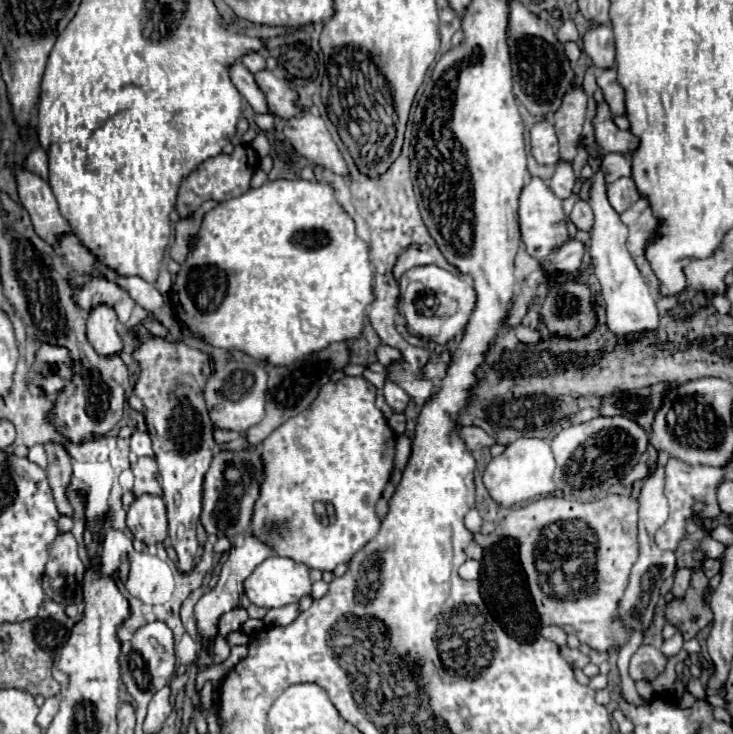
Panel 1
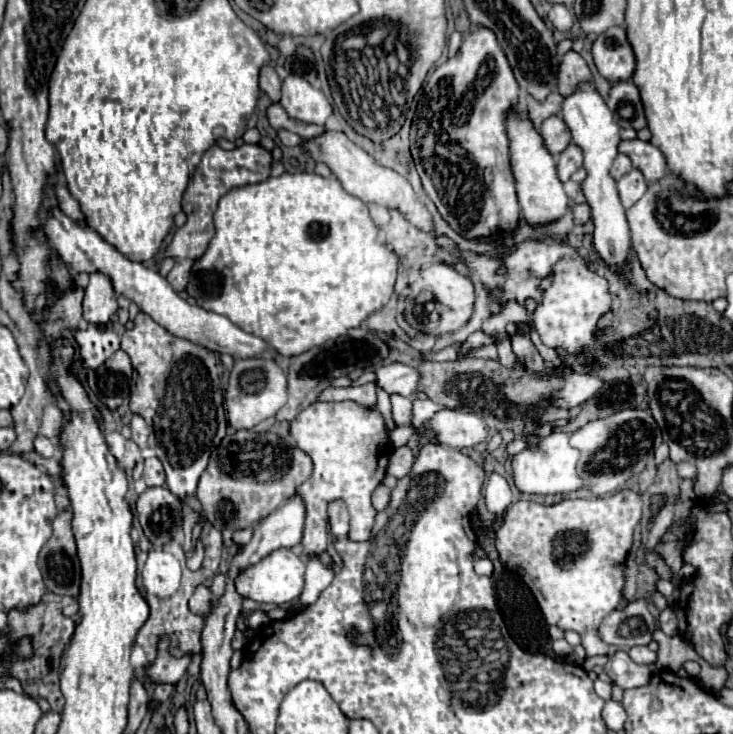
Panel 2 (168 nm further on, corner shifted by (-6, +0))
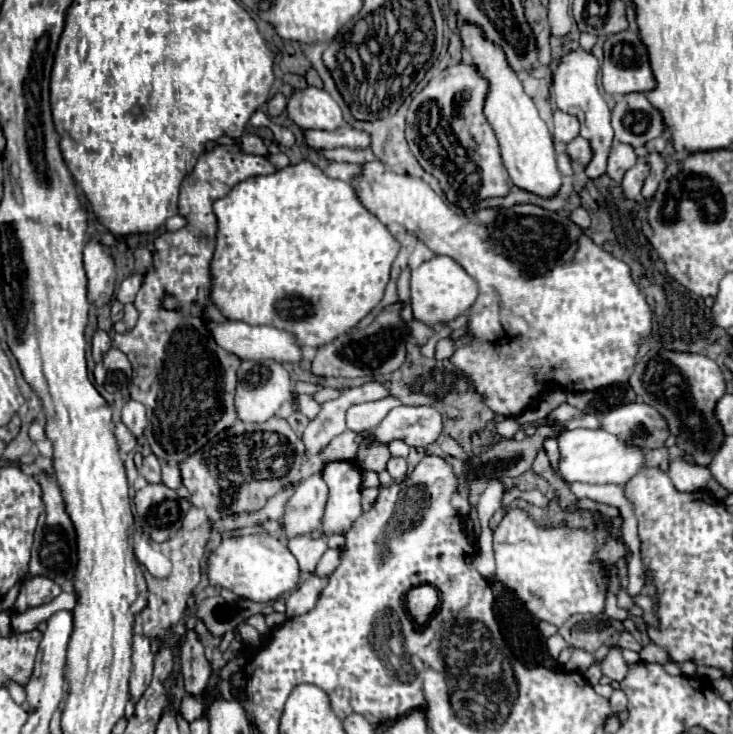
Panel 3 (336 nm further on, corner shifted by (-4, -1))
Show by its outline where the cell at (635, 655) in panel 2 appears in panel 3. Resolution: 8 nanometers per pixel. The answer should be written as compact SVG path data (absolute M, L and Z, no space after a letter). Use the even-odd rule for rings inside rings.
M622 632L622 634L620 634L620 638L618 638L618 646L620 646L620 648L630 648L630 650L636 650L636 652L642 650L640 644L638 644L638 640L636 640L630 632Z

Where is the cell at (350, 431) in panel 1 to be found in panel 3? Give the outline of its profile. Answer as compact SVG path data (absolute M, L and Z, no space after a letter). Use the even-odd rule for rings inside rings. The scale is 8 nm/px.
M328 462L324 466L324 480L330 488L330 498L324 514L324 532L348 530L362 514L360 508L360 482L362 474L350 462Z

